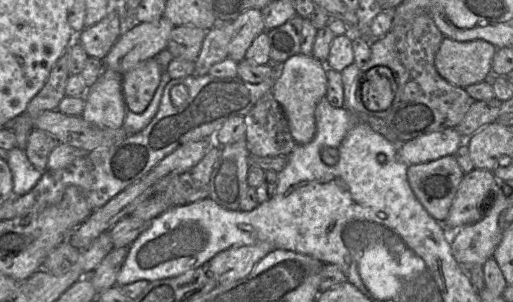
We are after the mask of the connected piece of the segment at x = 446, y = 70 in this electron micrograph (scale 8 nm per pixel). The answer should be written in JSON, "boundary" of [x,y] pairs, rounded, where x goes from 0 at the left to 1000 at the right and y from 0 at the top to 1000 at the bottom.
{"boundary":[[[865,123],[846,212],[871,272],[908,291],[959,262],[959,195],[967,156],[943,132],[895,139]]]}

